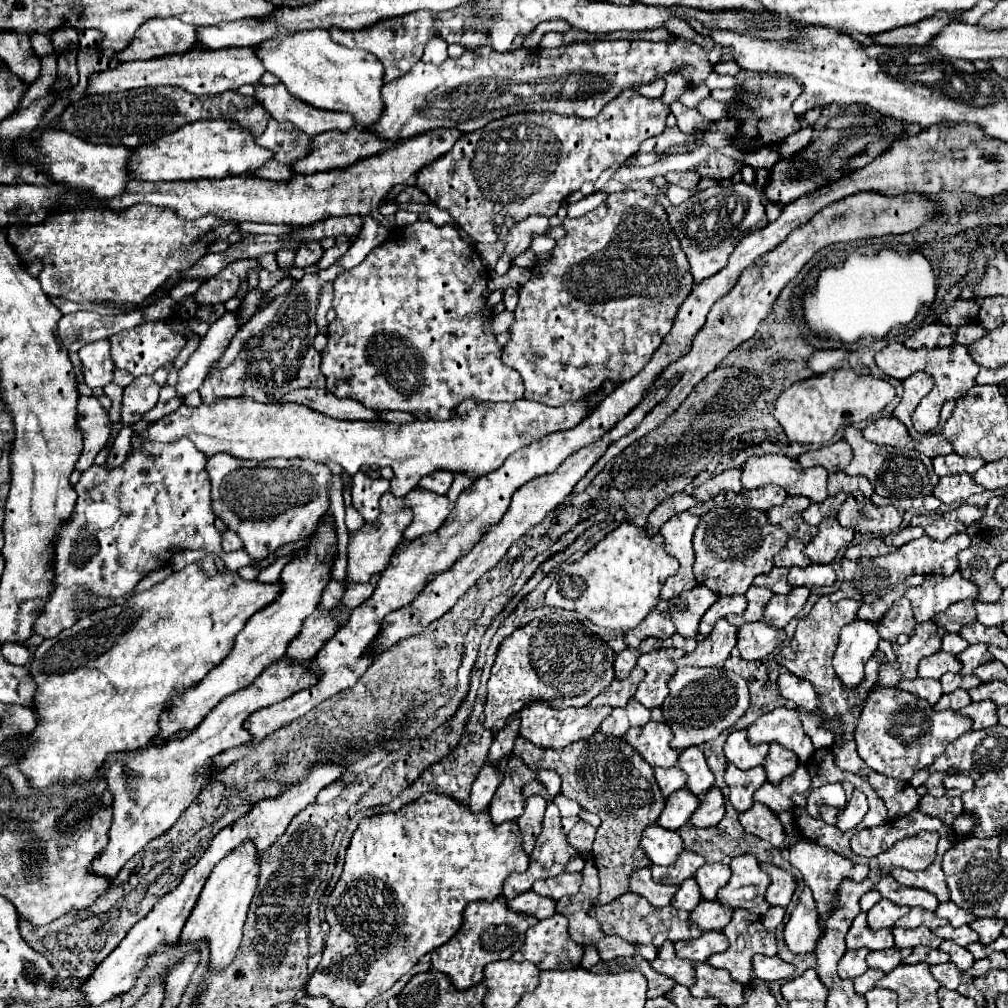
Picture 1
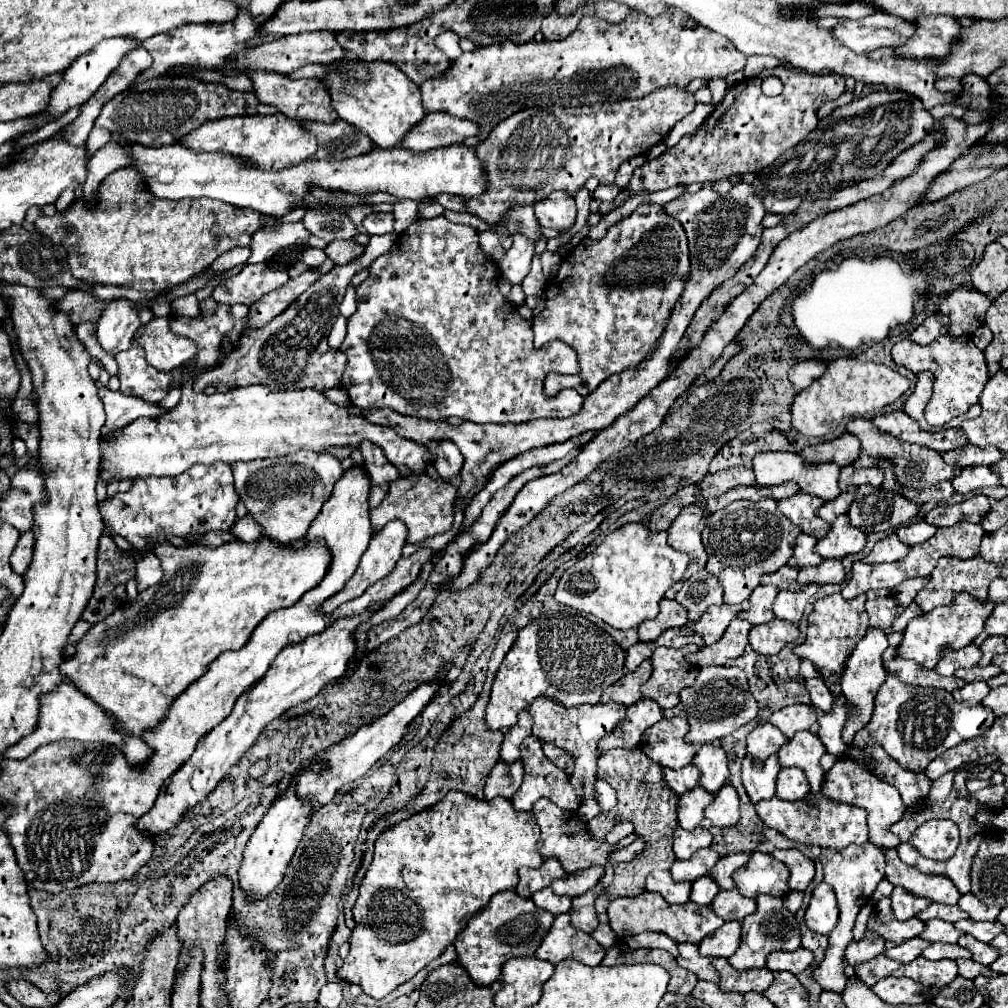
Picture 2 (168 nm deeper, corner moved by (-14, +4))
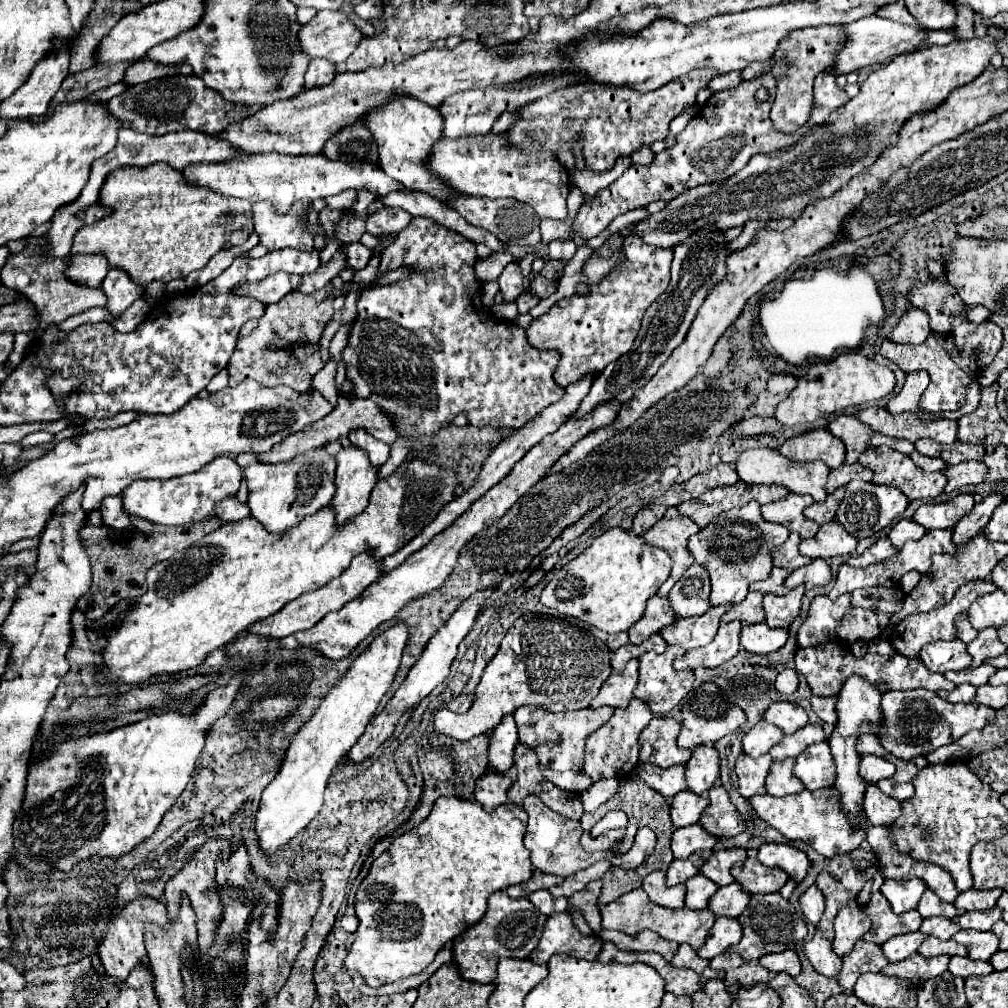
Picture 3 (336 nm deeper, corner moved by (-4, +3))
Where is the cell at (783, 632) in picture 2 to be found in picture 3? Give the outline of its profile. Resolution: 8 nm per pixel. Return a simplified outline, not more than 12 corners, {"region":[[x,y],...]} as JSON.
{"region":[[745,624],[741,646],[751,654],[779,650],[789,638],[785,628]]}

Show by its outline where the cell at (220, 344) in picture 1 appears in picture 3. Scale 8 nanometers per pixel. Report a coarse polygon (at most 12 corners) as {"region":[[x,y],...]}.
{"region":[[343,248],[317,272],[303,276],[303,294],[325,288],[345,266]]}

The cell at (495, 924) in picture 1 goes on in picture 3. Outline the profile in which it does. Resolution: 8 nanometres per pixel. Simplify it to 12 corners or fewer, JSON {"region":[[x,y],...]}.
{"region":[[505,890],[453,940],[465,980],[493,982],[503,956],[529,958],[545,914]]}

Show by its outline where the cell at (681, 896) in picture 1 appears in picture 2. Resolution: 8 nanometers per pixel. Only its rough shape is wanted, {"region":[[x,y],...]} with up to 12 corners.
{"region":[[709,875],[693,883],[689,899],[709,905],[719,887]]}

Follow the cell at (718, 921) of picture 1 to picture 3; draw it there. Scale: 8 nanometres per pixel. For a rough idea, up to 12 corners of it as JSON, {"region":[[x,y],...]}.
{"region":[[733,882],[719,888],[709,910],[737,918],[751,894]]}

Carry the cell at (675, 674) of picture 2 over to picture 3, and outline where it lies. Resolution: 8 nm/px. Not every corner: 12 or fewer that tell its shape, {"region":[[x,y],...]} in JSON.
{"region":[[685,650],[639,658],[635,696],[665,716],[693,688],[693,670],[675,670]]}

